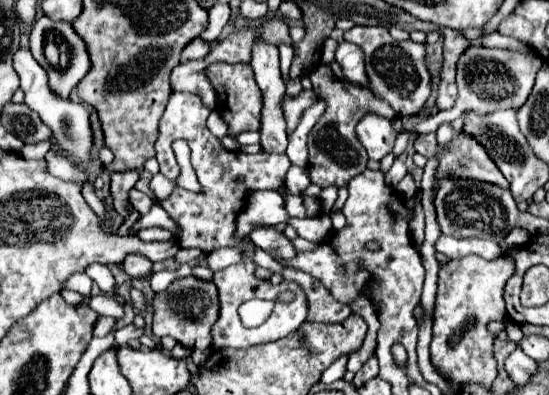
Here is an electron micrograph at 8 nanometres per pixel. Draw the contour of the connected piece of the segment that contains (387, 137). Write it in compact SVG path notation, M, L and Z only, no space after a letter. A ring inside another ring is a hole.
M368 112L356 126L358 140L367 151L370 160L380 161L392 152L398 132L392 128L392 122L384 116Z

